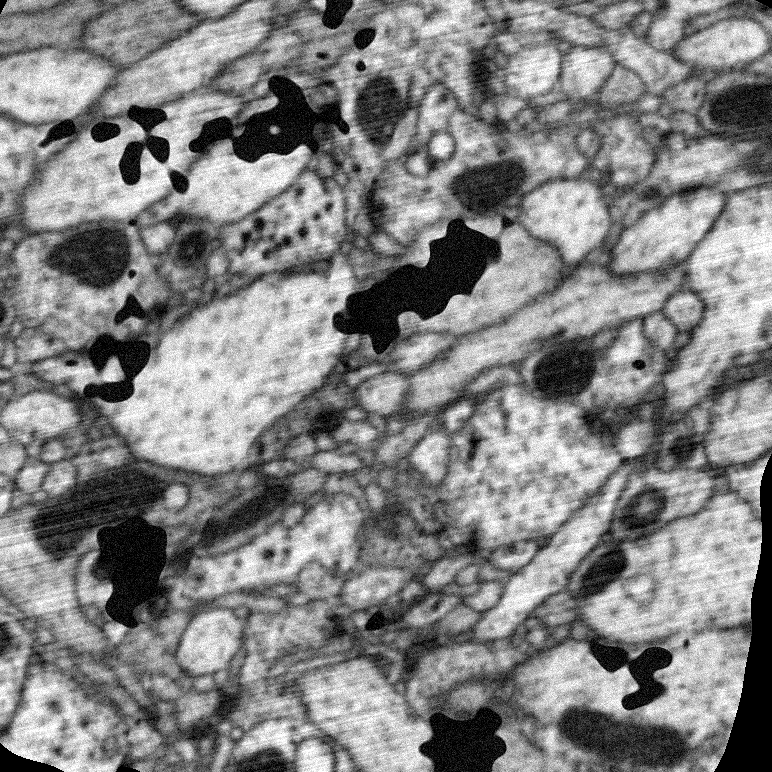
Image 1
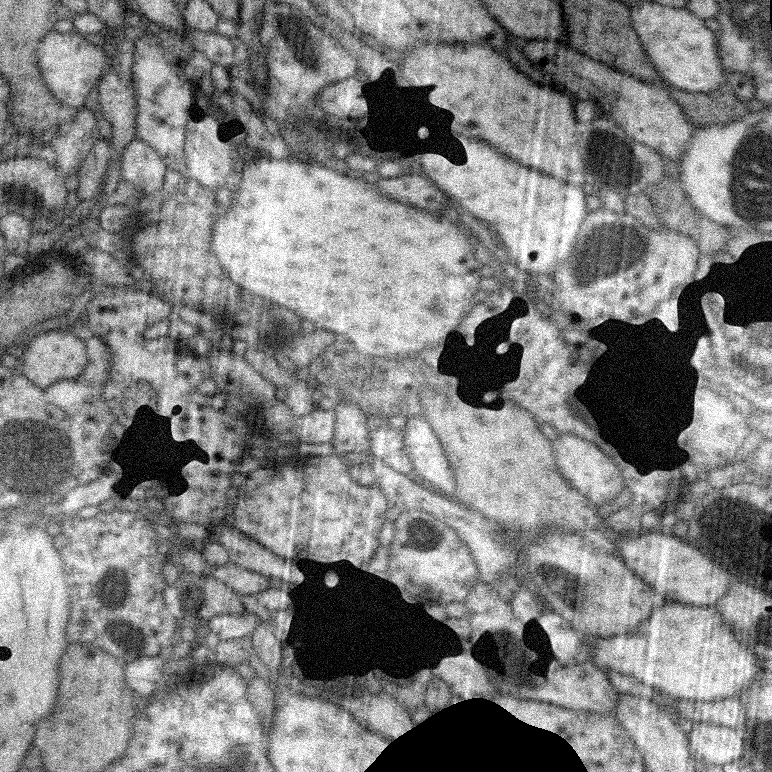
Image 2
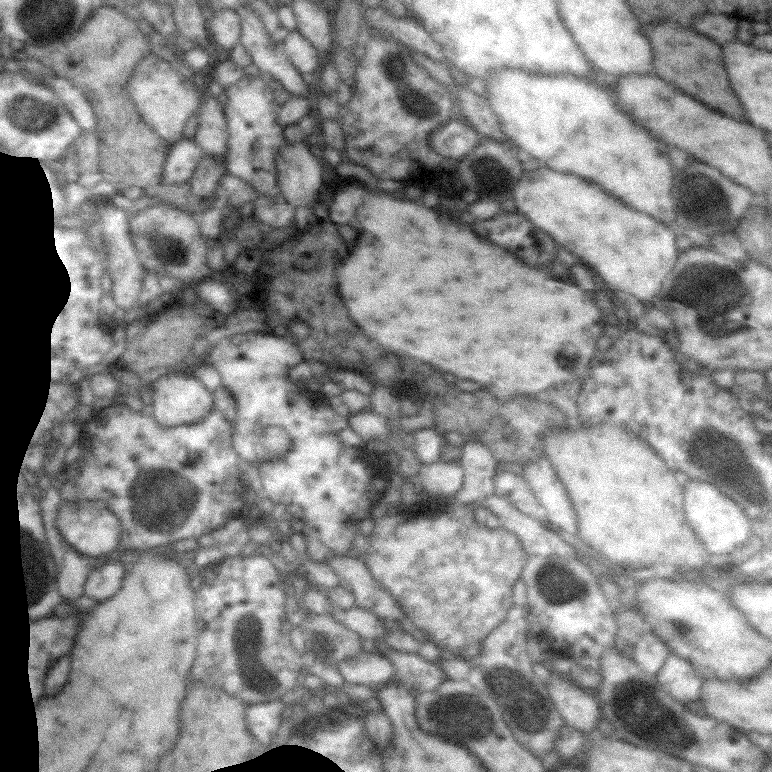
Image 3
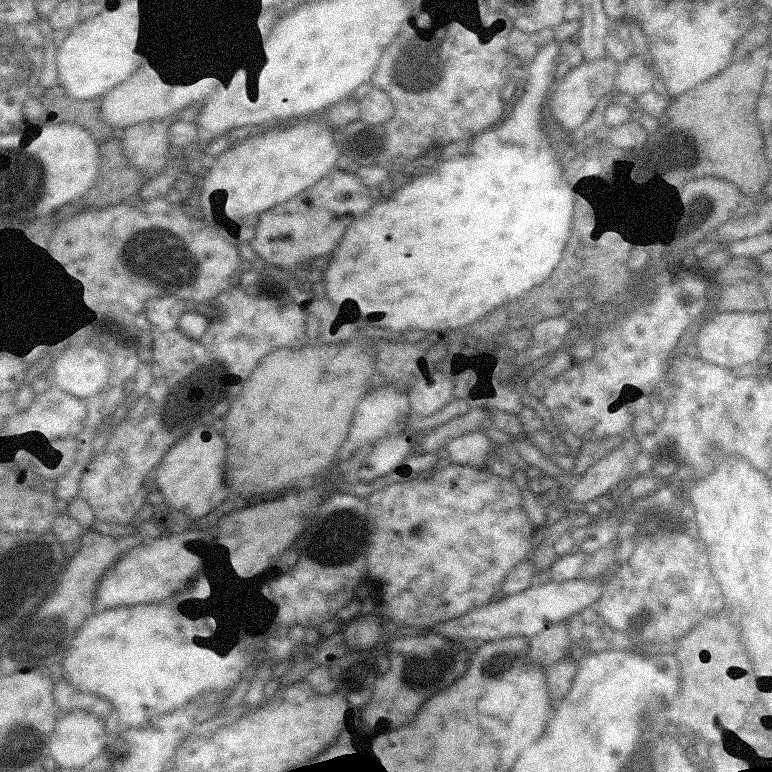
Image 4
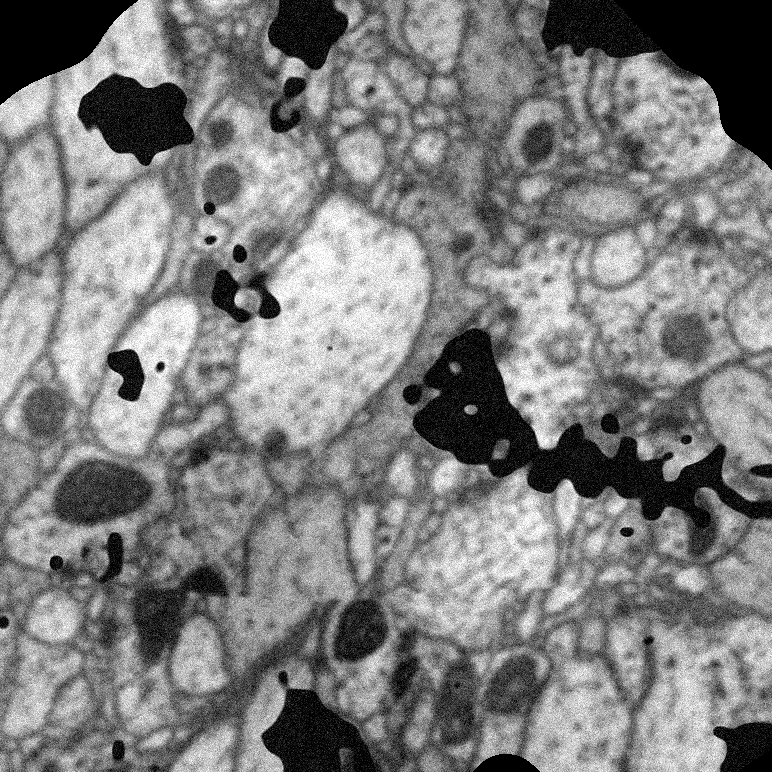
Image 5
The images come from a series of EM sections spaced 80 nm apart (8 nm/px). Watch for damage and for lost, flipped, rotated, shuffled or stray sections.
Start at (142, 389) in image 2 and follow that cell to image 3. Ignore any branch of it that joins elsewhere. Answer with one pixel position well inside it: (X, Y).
(273, 446)

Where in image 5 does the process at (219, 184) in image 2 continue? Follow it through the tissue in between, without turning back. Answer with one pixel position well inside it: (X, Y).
(360, 153)

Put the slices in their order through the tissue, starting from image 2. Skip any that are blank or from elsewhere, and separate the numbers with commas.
2, 3, 5, 4, 1

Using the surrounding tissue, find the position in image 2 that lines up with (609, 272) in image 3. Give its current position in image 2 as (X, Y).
(514, 227)

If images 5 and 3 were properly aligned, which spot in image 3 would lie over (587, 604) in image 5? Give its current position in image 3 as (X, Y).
(359, 686)

